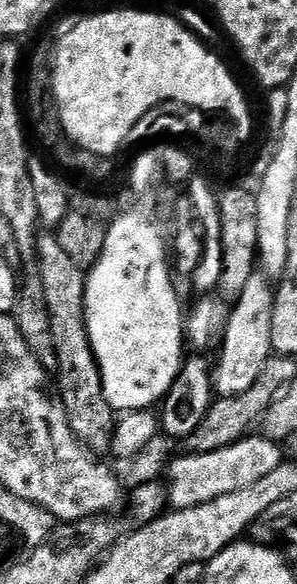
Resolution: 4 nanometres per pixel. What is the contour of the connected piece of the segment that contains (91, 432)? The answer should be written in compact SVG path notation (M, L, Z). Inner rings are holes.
M48 232L38 242L40 250L40 270L44 276L44 294L49 306L52 324L51 335L56 338L58 352L62 356L60 386L64 389L62 405L68 412L68 422L72 433L97 455L104 456L112 450L116 436L118 411L107 402L103 390L103 376L88 338L88 322L85 318L85 298L87 284L86 270L72 259L70 252L55 233Z

